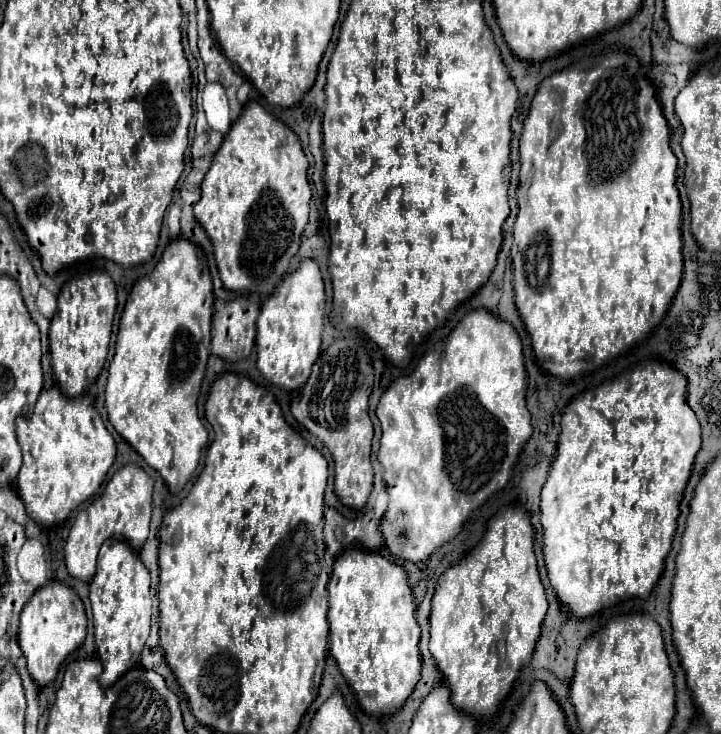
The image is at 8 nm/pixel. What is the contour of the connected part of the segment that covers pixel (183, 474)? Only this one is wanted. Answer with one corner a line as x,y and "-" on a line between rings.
187,238
171,240
151,274
139,278
127,298
121,314
115,356
109,366
105,408
115,430
155,468
173,494
181,492
195,472
201,450
207,444
207,430
197,416
197,398
205,364
211,352
211,316
213,316
213,284
205,264
203,250

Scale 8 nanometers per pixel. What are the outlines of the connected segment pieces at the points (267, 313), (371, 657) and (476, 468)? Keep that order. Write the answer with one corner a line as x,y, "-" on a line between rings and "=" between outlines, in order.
305,258
297,270
283,276
257,320
257,368
265,380
283,390
297,390
307,382
321,350
323,314
325,288
321,270
313,258
=
351,548
333,564
329,594
329,650
367,714
391,714
419,682
419,624
407,570
379,552
=
481,308
467,312
445,340
421,356
409,376
397,378
385,390
375,410
383,430
379,460
389,490
389,506
380,530
385,547
397,560
411,560
425,568
425,560
435,548
455,538
469,514
507,484
519,450
531,436
525,386
527,374
519,334
509,322
497,320

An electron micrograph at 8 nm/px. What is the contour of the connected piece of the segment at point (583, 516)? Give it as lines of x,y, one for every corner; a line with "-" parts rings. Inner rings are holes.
665,362
639,364
569,402
561,416
557,458
541,490
545,564
567,612
593,616
617,600
649,596
671,550
679,504
699,448
701,432
695,412
687,404
687,378

